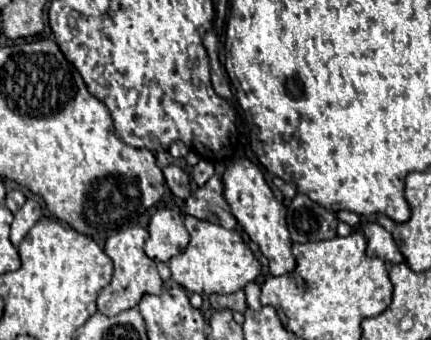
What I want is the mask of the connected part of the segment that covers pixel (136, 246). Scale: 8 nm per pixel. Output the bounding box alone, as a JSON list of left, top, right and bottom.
[97,225,161,316]

